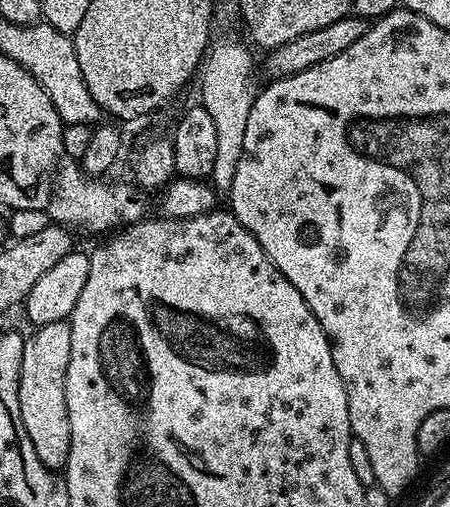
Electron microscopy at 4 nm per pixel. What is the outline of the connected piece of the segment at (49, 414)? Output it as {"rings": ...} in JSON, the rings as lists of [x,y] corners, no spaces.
{"rings":[[[44,323],[37,328],[34,336],[29,336],[24,345],[24,361],[20,369],[20,421],[24,421],[24,429],[28,433],[28,441],[32,441],[32,449],[36,449],[36,457],[40,457],[43,465],[51,469],[65,468],[68,461],[68,449],[72,441],[72,433],[68,425],[68,401],[66,400],[66,366],[70,356],[70,324]]]}

